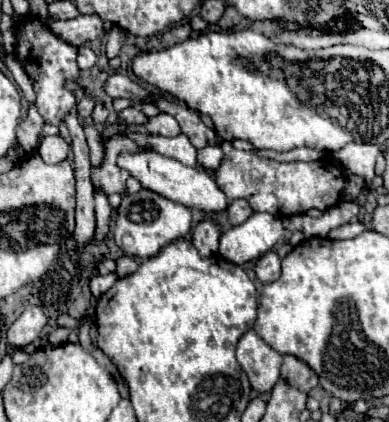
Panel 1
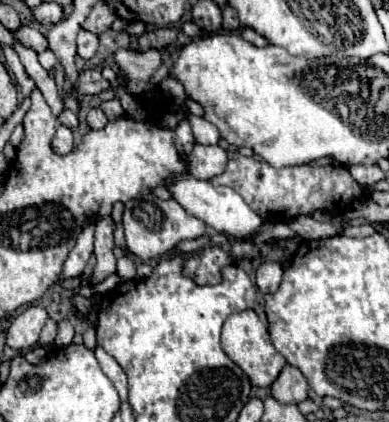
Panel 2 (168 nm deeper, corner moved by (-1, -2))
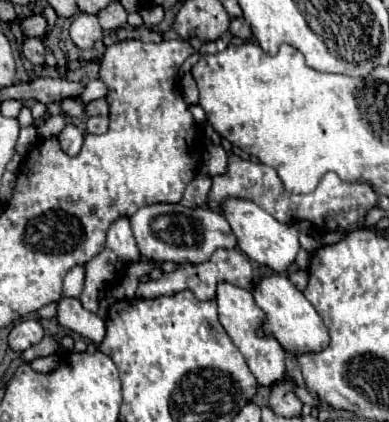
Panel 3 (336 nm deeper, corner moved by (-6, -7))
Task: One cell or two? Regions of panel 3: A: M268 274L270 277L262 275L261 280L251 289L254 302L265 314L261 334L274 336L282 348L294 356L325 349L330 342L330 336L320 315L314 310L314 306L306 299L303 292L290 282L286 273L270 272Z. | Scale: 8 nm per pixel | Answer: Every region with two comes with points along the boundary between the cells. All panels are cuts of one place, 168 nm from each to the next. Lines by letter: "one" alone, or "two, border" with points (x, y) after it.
A: one

